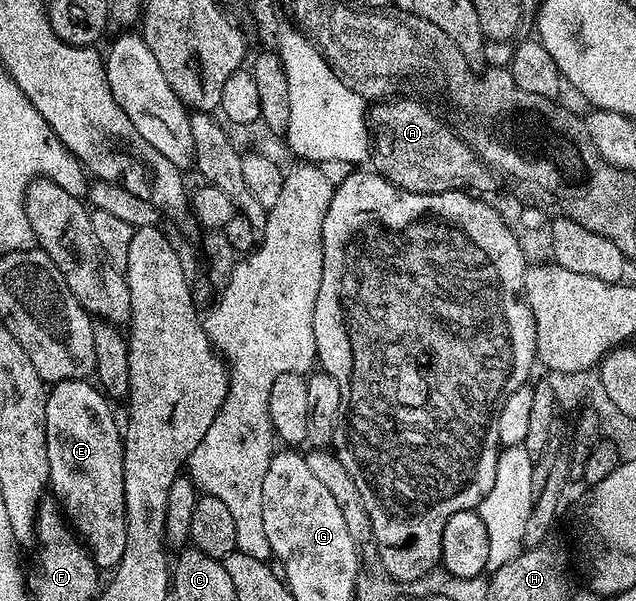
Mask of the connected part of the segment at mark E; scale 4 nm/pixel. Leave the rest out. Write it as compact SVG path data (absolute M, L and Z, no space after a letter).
M90 381L56 382L50 387L45 408L45 428L47 429L47 455L49 456L49 490L56 502L59 503L66 521L73 527L76 535L81 539L87 552L99 567L100 571L111 572L119 565L121 556L125 556L125 476L123 475L123 439L121 437L120 423L115 423L111 415L112 403L108 401L98 385Z

